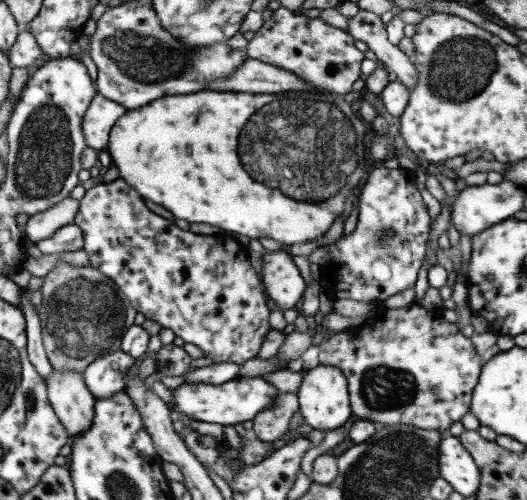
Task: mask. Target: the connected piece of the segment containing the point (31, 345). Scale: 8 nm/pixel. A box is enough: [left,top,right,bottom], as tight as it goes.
[18,289,51,383]

